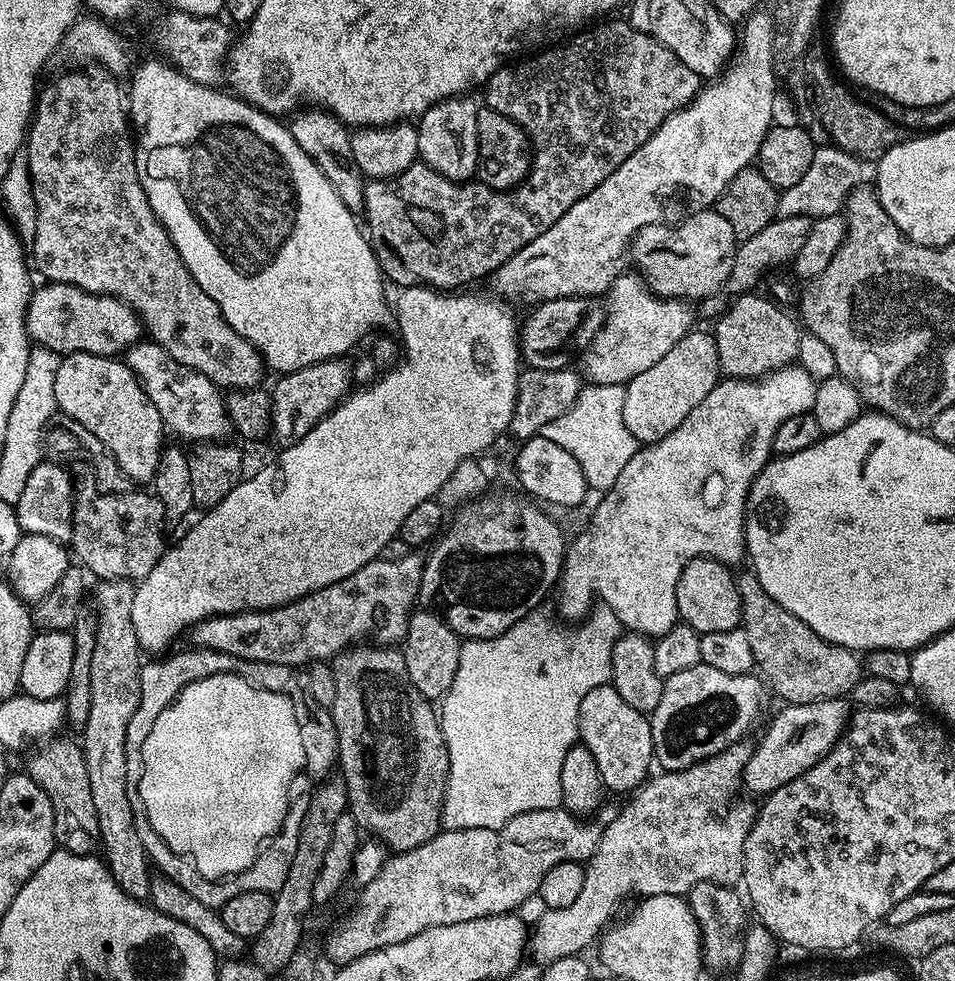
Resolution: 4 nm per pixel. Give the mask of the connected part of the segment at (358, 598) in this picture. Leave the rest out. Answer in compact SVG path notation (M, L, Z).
M409 554L402 562L371 560L362 570L281 608L211 616L190 629L191 647L218 650L254 662L308 666L367 641L367 636L380 646L395 645L408 633L408 623L420 596L422 560L416 556L419 555Z

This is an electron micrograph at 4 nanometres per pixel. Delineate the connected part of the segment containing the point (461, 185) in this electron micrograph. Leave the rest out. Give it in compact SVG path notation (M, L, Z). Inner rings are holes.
M611 20L597 23L587 30L581 30L567 42L560 42L547 50L537 51L532 54L537 54L537 56L532 56L529 60L517 59L515 62L505 63L489 78L486 85L488 93L485 94L483 103L487 107L493 108L498 114L502 114L520 125L528 133L534 149L532 169L528 171L528 177L516 188L499 192L479 182L447 180L445 176L438 174L430 165L423 162L411 164L406 171L393 176L391 180L369 179L365 183L362 216L363 219L368 219L366 235L376 255L376 261L380 264L380 271L383 272L385 281L392 283L393 280L394 283L400 284L401 289L427 286L437 290L458 290L469 285L466 283L470 280L480 280L483 276L491 277L498 270L498 266L502 266L502 262L506 262L514 254L518 254L518 250L522 250L522 246L534 242L534 238L538 238L538 234L546 234L546 230L550 230L550 226L554 226L554 222L558 222L558 218L562 218L562 214L566 214L566 210L570 210L570 206L574 206L574 202L586 198L586 194L590 194L590 190L602 186L602 182L606 182L606 178L610 178L610 174L614 174L614 170L618 170L618 166L622 166L622 162L626 162L626 158L630 158L630 154L634 154L634 150L638 150L638 146L642 146L642 142L646 142L656 133L658 126L662 126L666 117L674 114L679 108L687 108L688 103L702 87L701 76L694 74L694 70L690 70L690 66L686 66L686 62L678 59L670 49L654 39L649 32L638 30L630 22L624 21L623 24L620 20Z

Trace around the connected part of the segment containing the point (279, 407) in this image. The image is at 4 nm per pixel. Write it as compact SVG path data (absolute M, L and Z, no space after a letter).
M344 358L323 360L306 366L302 370L281 375L280 380L270 388L272 397L272 430L280 446L296 444L324 416L330 415L336 405L348 395L353 387L352 364Z

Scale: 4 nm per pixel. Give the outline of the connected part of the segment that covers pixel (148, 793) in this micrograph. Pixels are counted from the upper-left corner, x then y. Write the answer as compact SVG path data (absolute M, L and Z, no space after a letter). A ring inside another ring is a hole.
M214 674L210 678L202 678L198 682L190 682L176 696L171 704L154 718L154 726L150 726L150 734L146 734L146 742L140 748L140 804L144 807L143 819L156 831L160 841L179 856L186 856L192 861L200 873L211 880L223 880L229 876L237 876L255 862L264 839L271 839L289 819L290 806L284 800L285 785L289 785L292 773L300 768L302 759L300 734L296 729L296 721L292 717L292 697L284 692L271 692L251 684L246 678L234 674Z

